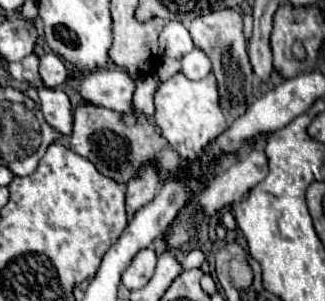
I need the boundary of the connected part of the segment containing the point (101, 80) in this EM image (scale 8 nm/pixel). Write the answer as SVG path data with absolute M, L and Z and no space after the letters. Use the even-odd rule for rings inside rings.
M120 67L96 71L78 81L78 95L82 103L114 109L128 117L132 117L134 113L134 103L132 103L134 89L136 89L136 79L126 69Z

